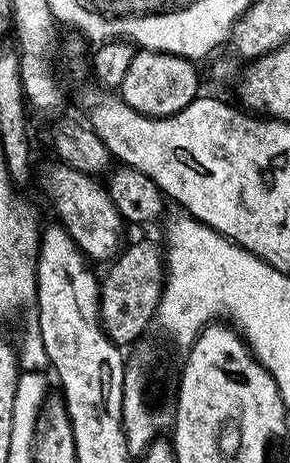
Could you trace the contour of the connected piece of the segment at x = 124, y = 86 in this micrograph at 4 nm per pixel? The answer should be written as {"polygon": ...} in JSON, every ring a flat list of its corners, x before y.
{"polygon":[[136,51,133,62,129,62,129,70,125,70,125,78,118,88,118,95,133,110,146,116,172,116,189,102,200,95,199,72,194,63,184,56,174,56,168,52]]}

